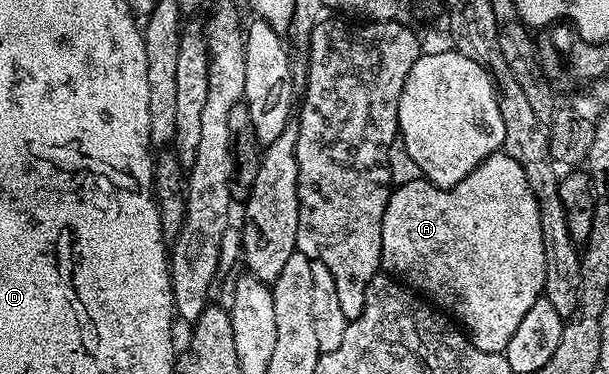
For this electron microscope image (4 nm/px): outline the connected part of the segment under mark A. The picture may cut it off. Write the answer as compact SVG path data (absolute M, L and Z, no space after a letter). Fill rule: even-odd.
M498 152L487 158L481 166L475 167L465 179L454 184L452 188L439 188L422 178L396 187L385 206L381 222L381 258L384 273L398 278L408 288L426 297L434 307L454 317L466 332L467 339L473 346L477 346L477 350L506 353L509 338L513 338L521 318L525 318L529 306L533 306L533 302L537 302L543 296L545 282L545 250L541 247L541 218L537 210L537 198L529 186L529 178L525 178L525 170L515 159L509 158L504 152Z

